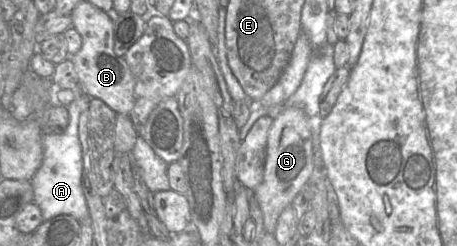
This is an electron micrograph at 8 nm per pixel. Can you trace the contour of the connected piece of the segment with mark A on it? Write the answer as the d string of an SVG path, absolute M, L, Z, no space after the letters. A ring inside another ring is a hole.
M78 93L78 96L66 107L69 112L69 124L62 134L43 133L42 164L31 179L34 192L33 202L40 208L44 221L59 215L70 215L80 222L90 220L82 190L83 160L78 136L79 116L84 109L83 94Z

